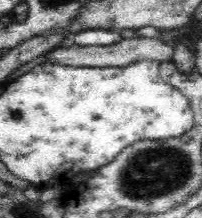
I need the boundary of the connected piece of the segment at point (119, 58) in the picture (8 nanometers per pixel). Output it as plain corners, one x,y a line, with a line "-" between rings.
136,37
123,39
109,46
55,48
49,53
49,64
77,66
128,66
139,59
153,62
171,62
175,45
166,44
159,38

